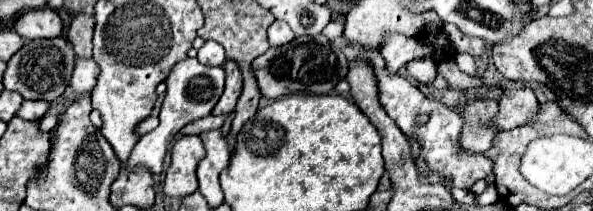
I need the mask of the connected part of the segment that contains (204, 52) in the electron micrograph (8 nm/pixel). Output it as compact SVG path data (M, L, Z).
M209 40L209 42L205 42L205 44L197 50L197 60L199 60L201 64L207 64L207 66L223 64L223 62L225 62L225 50L223 50L217 42Z

